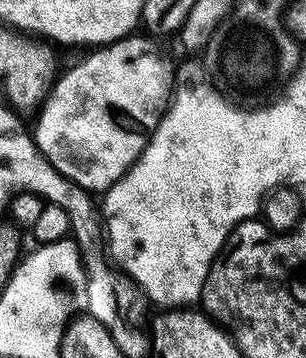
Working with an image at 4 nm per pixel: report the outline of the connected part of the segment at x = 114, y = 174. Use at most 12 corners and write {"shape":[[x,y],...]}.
{"shape":[[139,33],[56,78],[35,144],[105,193],[173,98]]}

